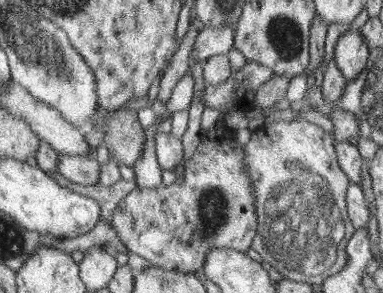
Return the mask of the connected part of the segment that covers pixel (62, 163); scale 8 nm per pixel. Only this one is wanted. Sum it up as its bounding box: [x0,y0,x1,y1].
[57,152,100,186]

